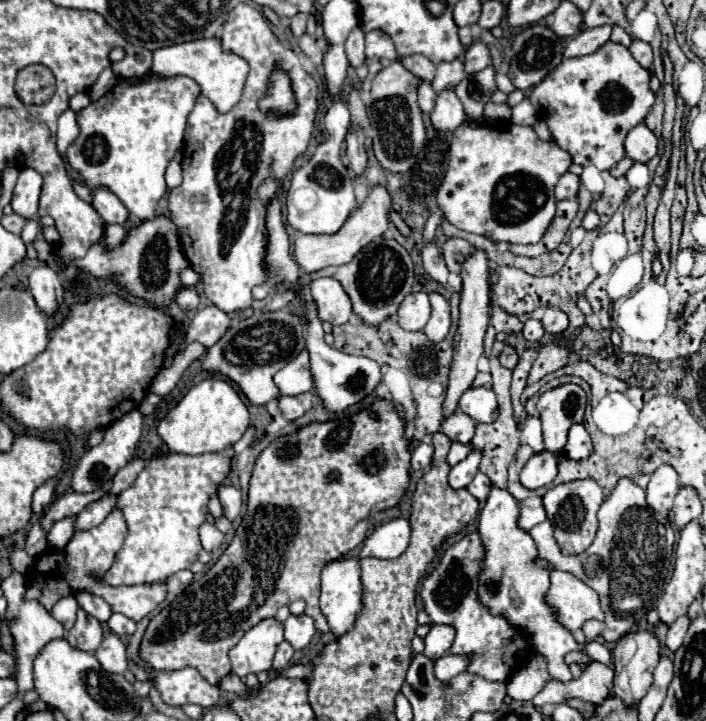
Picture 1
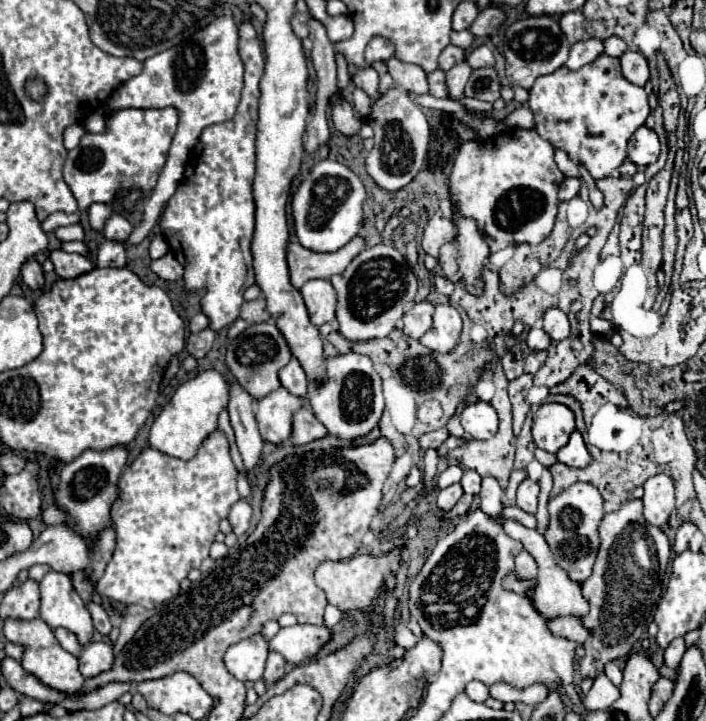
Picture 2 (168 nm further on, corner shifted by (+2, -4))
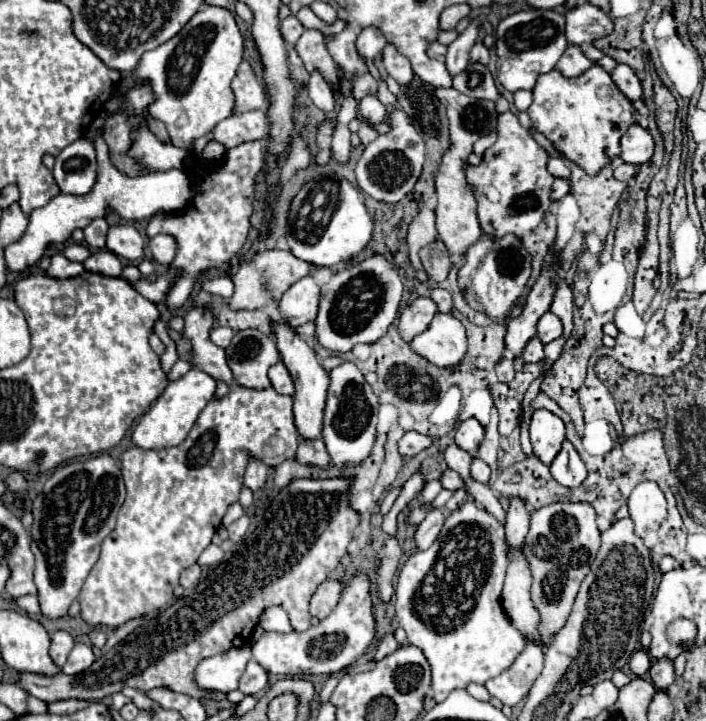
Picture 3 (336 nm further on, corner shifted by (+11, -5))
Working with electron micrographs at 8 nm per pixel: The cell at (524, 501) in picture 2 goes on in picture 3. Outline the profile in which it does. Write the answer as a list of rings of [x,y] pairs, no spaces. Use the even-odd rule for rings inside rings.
[[[513,498],[507,510],[507,520],[505,520],[505,542],[509,550],[521,550],[523,540],[529,530],[529,514],[525,508],[525,502],[519,498]]]

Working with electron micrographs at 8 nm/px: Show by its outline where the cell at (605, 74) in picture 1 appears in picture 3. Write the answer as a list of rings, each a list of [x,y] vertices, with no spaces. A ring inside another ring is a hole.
[[[593,64],[577,78],[565,78],[559,70],[541,74],[537,78],[537,86],[533,88],[529,116],[535,128],[545,134],[561,154],[577,162],[585,172],[597,174],[605,164],[621,154],[619,140],[625,130],[635,124],[637,112],[617,90],[611,76]]]

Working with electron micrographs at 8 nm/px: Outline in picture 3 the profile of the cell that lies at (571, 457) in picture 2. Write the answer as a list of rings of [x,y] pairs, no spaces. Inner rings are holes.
[[[569,440],[563,442],[561,452],[553,460],[551,474],[561,486],[567,486],[567,488],[577,488],[587,478],[587,468]]]

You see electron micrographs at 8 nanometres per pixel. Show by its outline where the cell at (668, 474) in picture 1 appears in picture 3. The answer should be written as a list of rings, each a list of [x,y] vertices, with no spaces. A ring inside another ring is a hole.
[[[641,482],[627,500],[635,534],[645,538],[647,532],[659,530],[667,516],[667,500],[655,482]]]

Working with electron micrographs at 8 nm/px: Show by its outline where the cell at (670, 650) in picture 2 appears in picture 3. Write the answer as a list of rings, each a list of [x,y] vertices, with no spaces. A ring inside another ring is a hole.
[[[657,660],[651,664],[651,680],[659,690],[667,690],[673,680],[675,680],[675,672],[673,672],[673,662],[671,660]]]

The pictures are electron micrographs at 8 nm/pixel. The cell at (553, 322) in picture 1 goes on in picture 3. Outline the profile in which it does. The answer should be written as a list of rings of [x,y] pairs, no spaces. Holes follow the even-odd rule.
[[[547,312],[539,324],[537,324],[537,336],[543,344],[549,344],[553,340],[557,340],[559,336],[563,334],[563,326],[561,326],[561,320],[553,314],[553,312]]]

